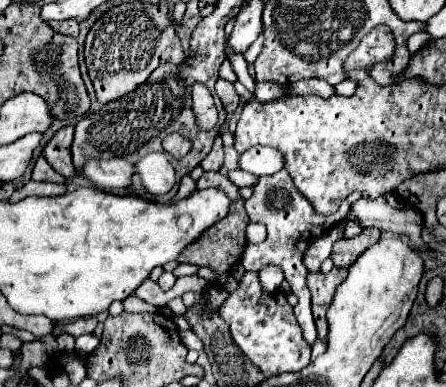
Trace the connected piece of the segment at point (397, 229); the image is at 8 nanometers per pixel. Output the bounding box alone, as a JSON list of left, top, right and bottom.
[344,197,424,247]

